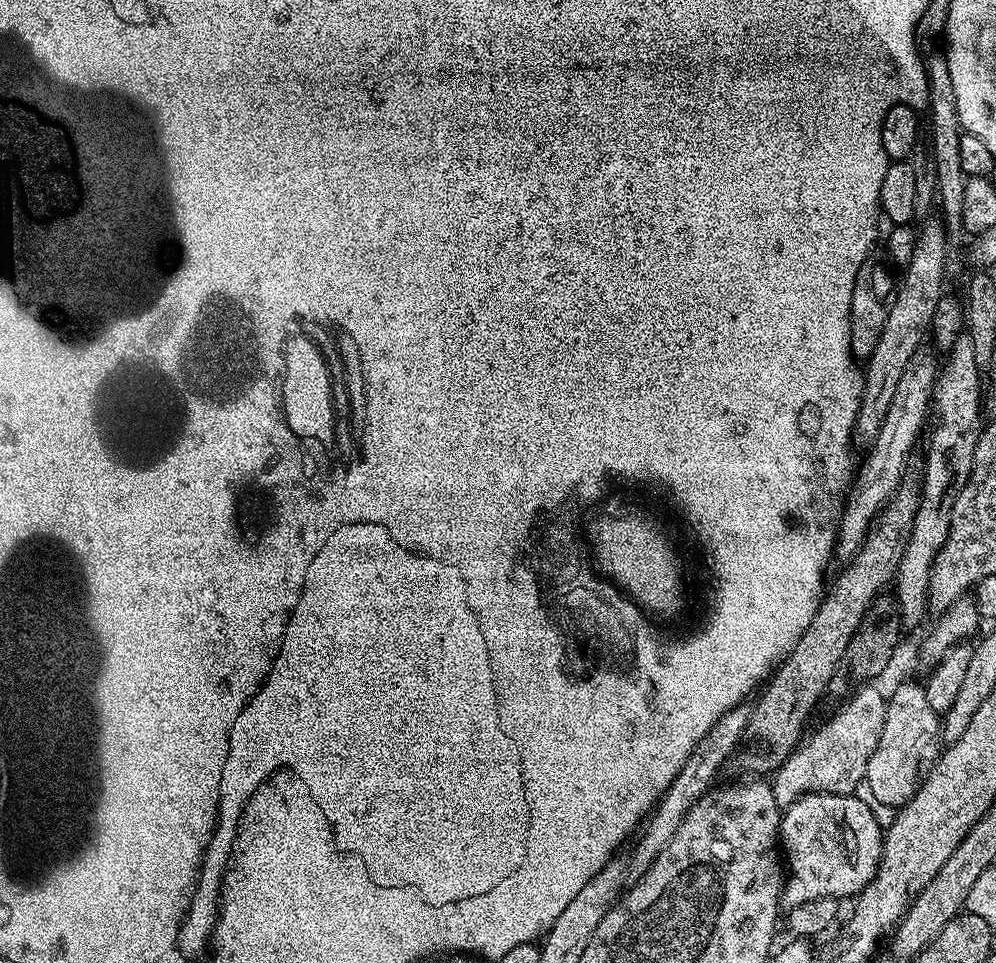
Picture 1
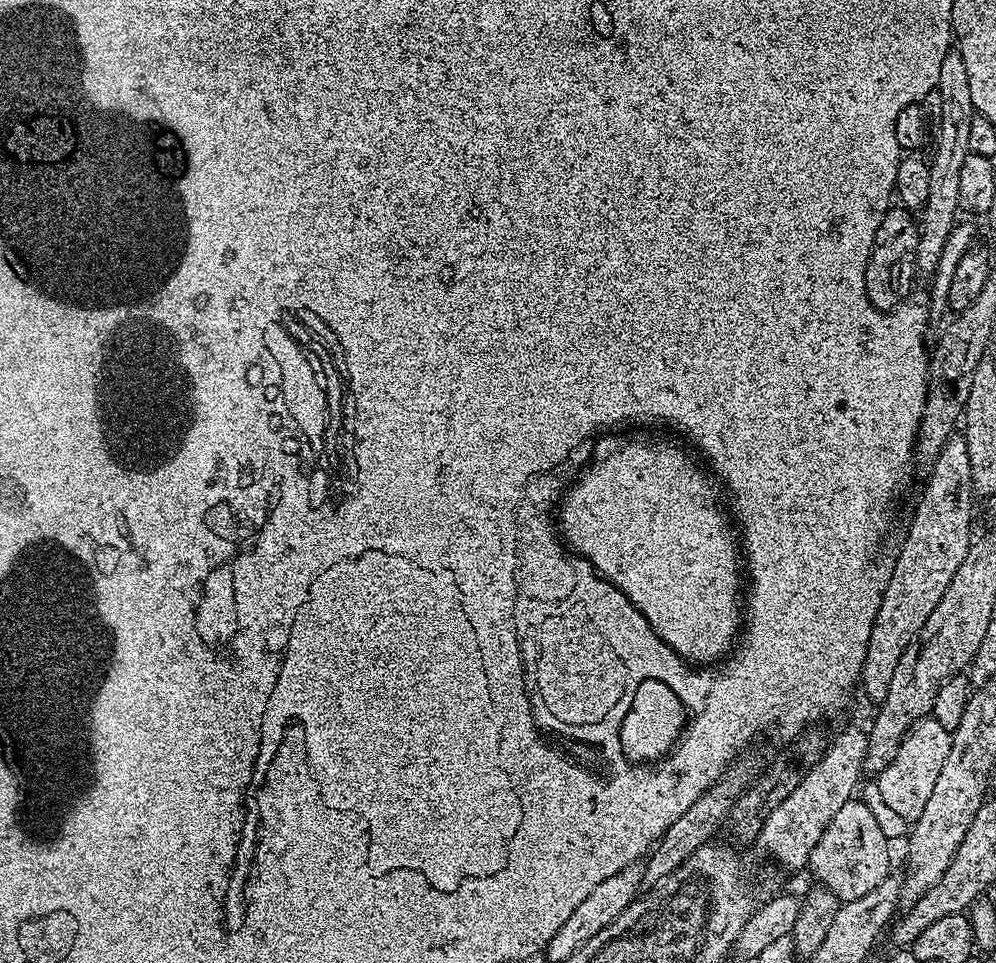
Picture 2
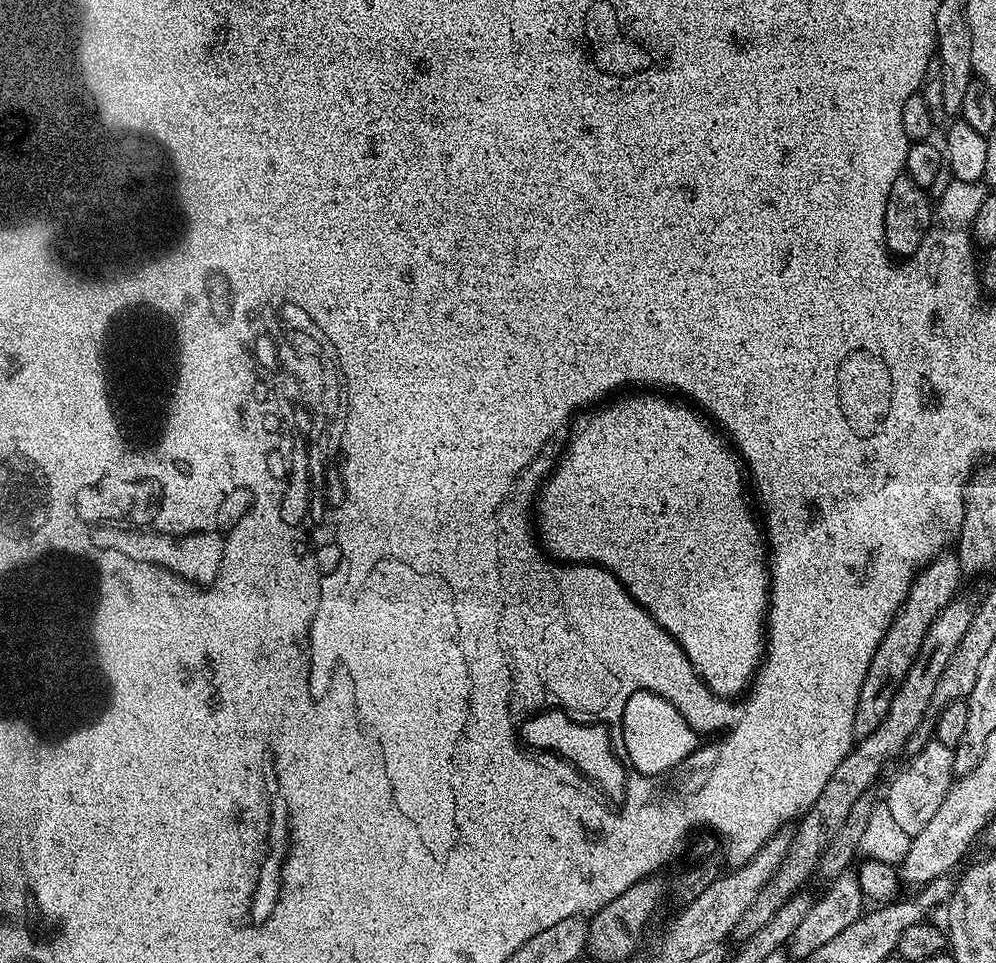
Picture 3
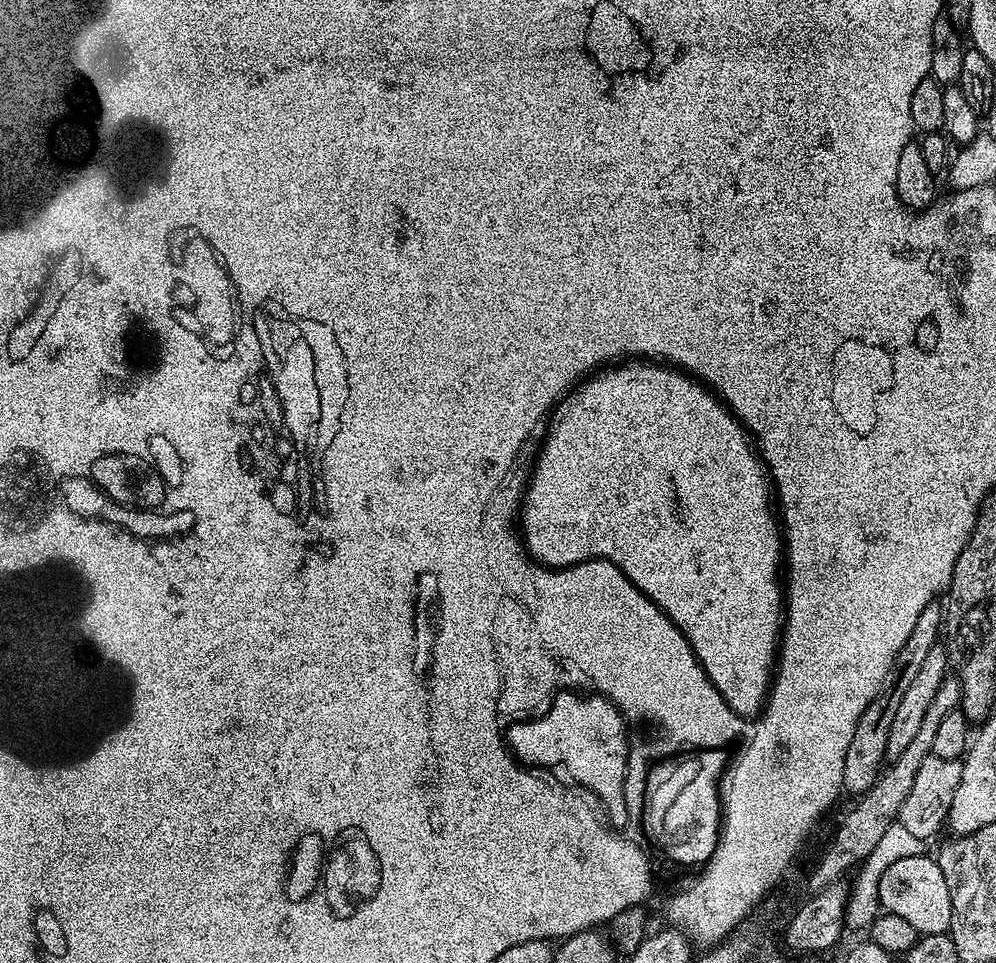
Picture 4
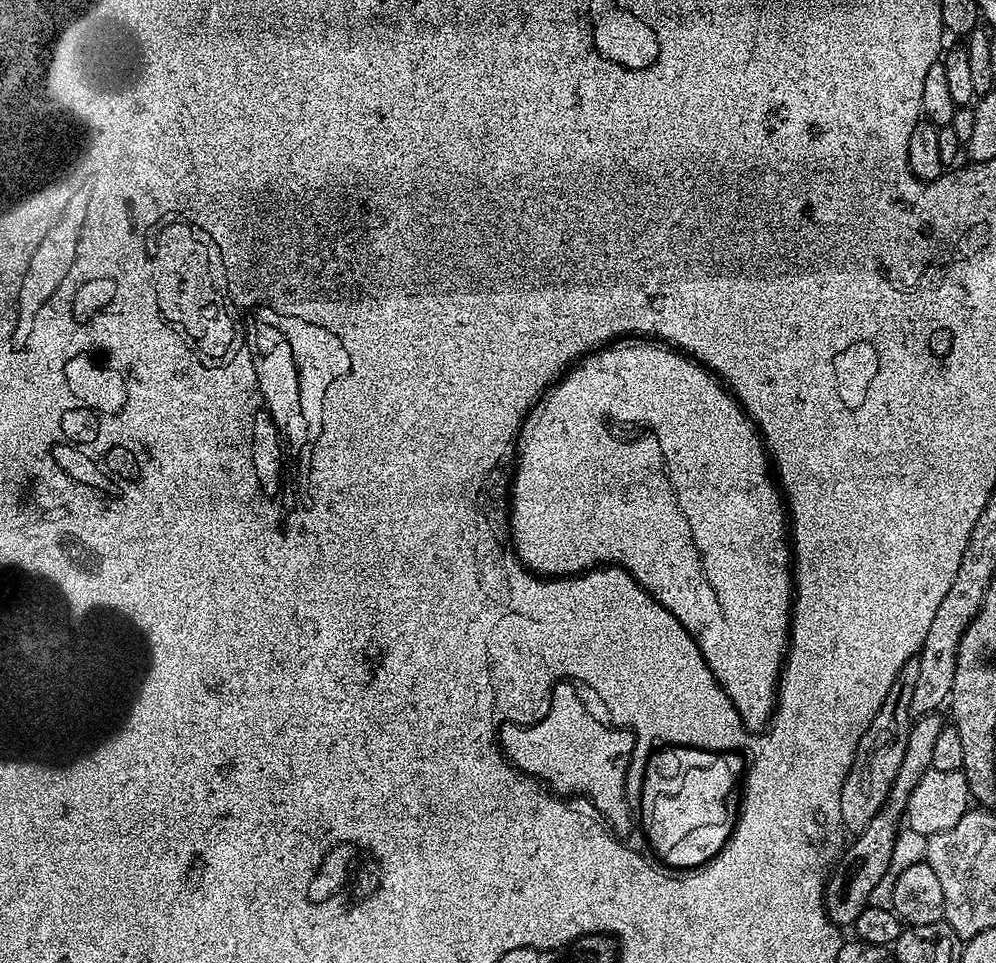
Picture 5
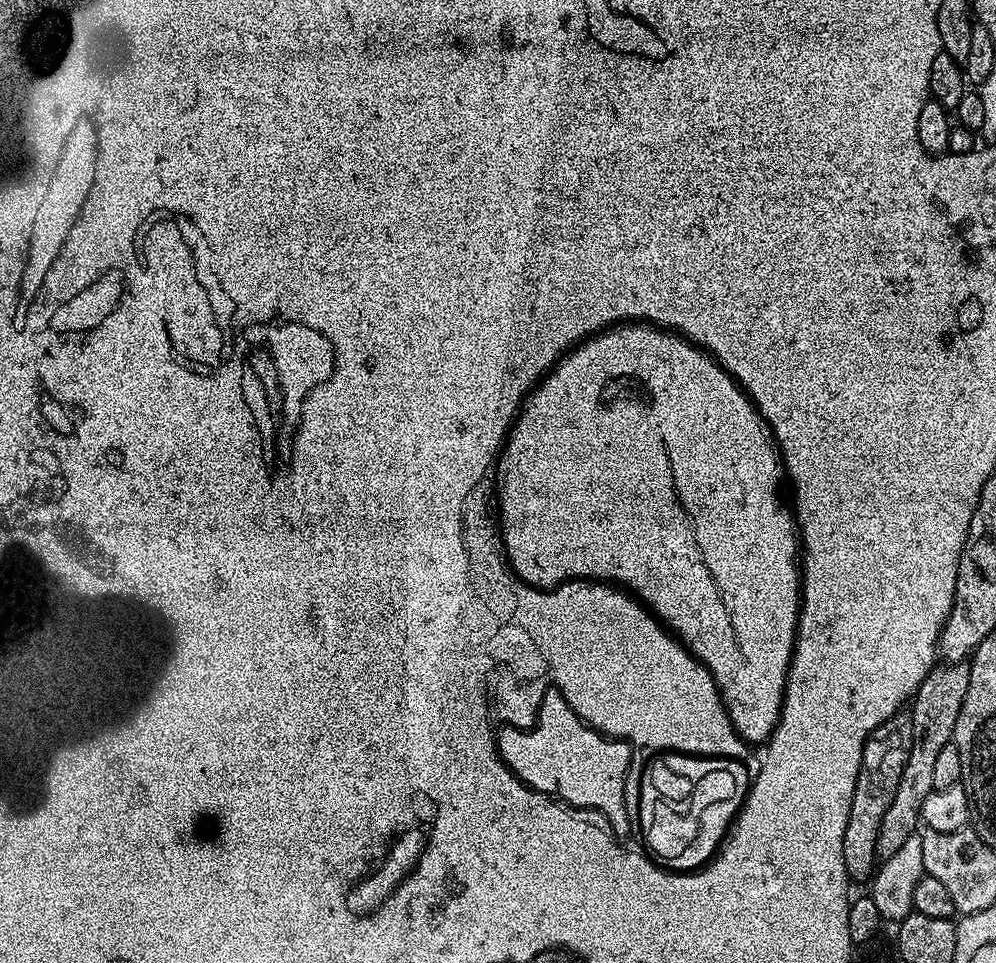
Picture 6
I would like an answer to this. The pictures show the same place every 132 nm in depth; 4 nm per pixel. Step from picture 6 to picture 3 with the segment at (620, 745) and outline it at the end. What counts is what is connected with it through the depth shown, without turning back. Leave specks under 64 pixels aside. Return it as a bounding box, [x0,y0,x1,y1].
[518,708,628,801]

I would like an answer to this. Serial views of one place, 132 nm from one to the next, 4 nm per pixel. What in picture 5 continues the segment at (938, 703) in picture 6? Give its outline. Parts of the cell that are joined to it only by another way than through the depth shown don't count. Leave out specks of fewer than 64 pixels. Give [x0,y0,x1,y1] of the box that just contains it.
[824,712,946,925]

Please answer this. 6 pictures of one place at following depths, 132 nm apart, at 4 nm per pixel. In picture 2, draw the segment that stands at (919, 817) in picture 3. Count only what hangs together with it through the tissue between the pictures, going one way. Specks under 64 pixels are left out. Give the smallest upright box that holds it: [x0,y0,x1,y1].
[875,718,952,822]

